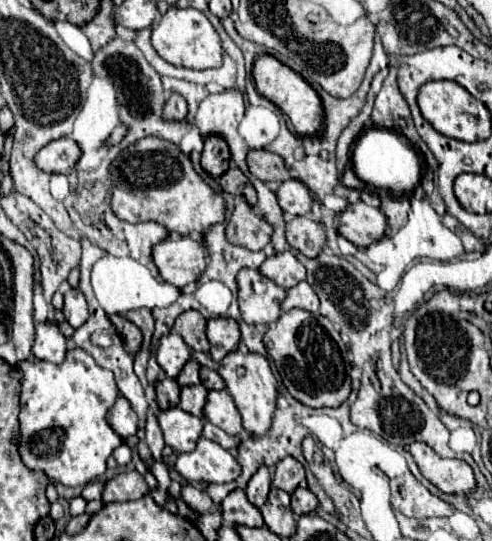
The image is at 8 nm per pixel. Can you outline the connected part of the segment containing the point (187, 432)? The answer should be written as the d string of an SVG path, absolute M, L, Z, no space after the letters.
M180 407L160 411L158 423L164 431L164 441L176 453L190 453L202 437L202 419L182 411Z

